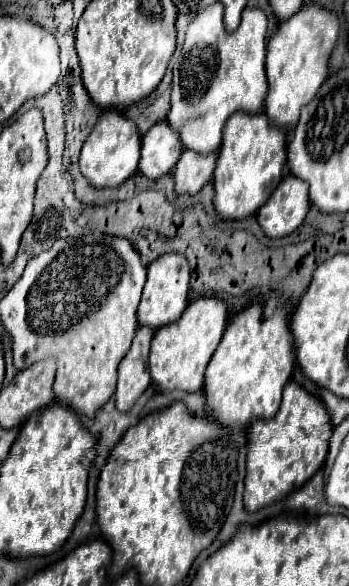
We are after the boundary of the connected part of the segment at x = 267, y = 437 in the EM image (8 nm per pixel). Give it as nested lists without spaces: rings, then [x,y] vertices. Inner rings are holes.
[[[289,381],[283,389],[283,401],[277,415],[269,419],[257,419],[251,423],[247,475],[245,475],[245,509],[249,513],[271,505],[287,493],[303,487],[323,465],[333,425],[325,405],[307,393],[295,381]]]

